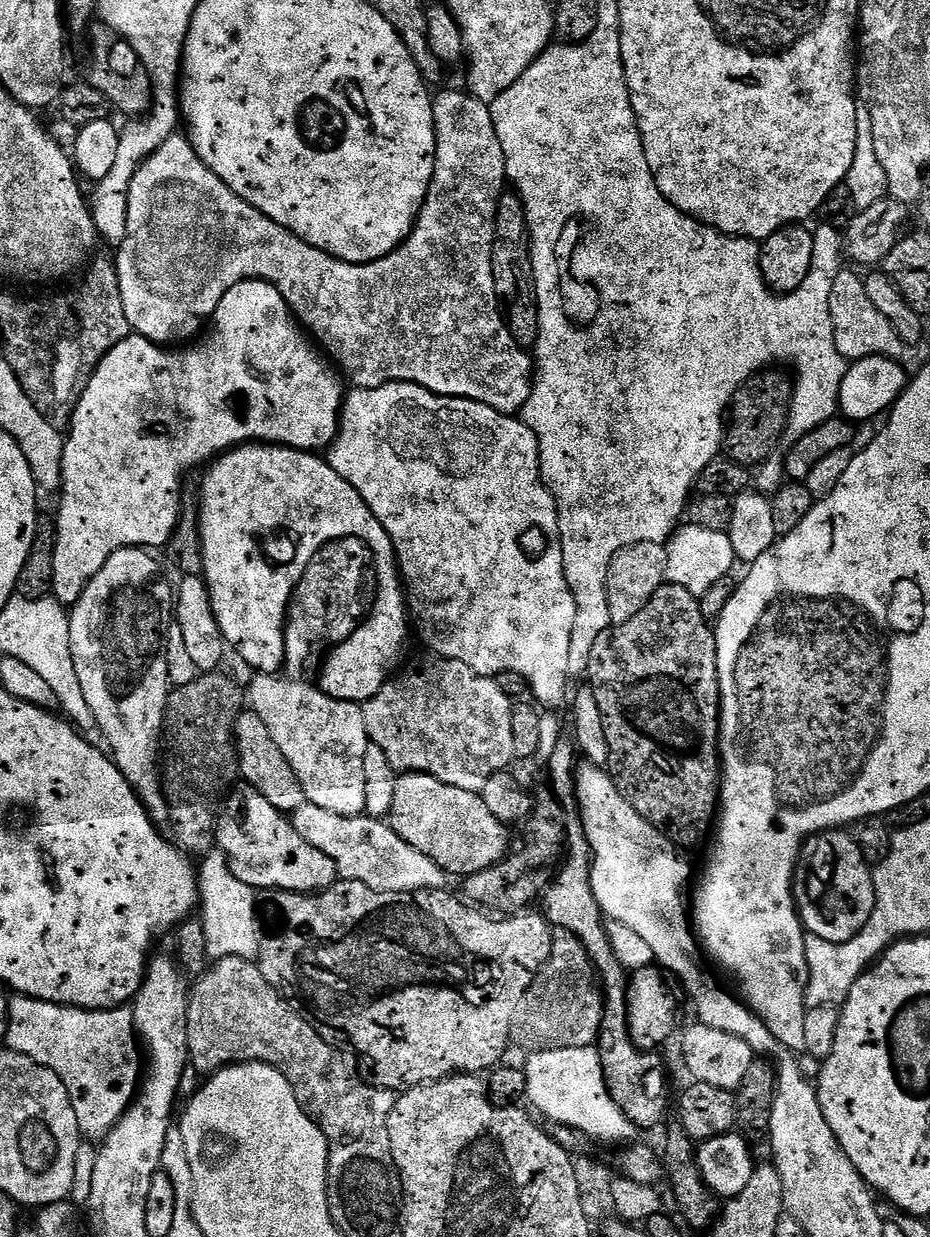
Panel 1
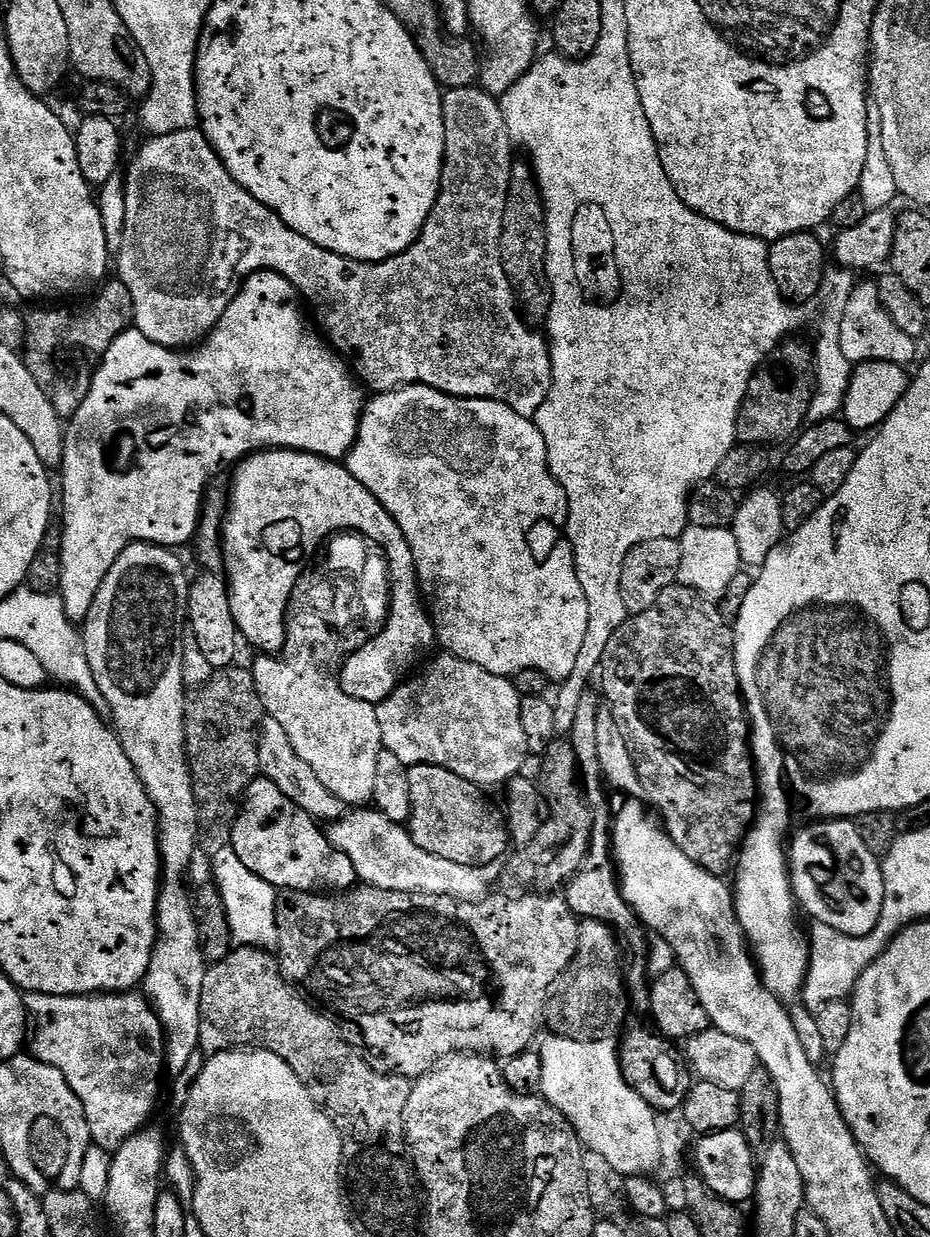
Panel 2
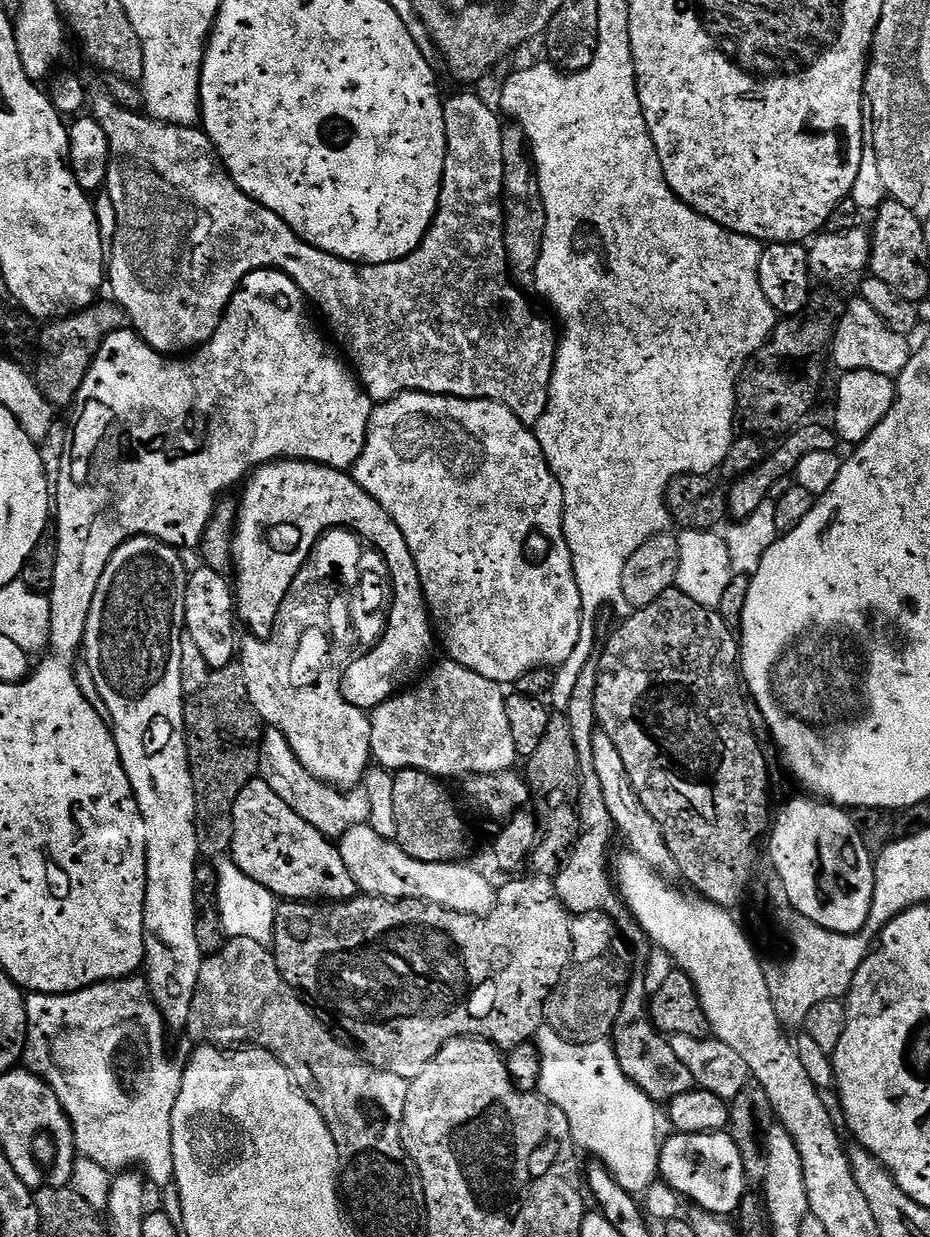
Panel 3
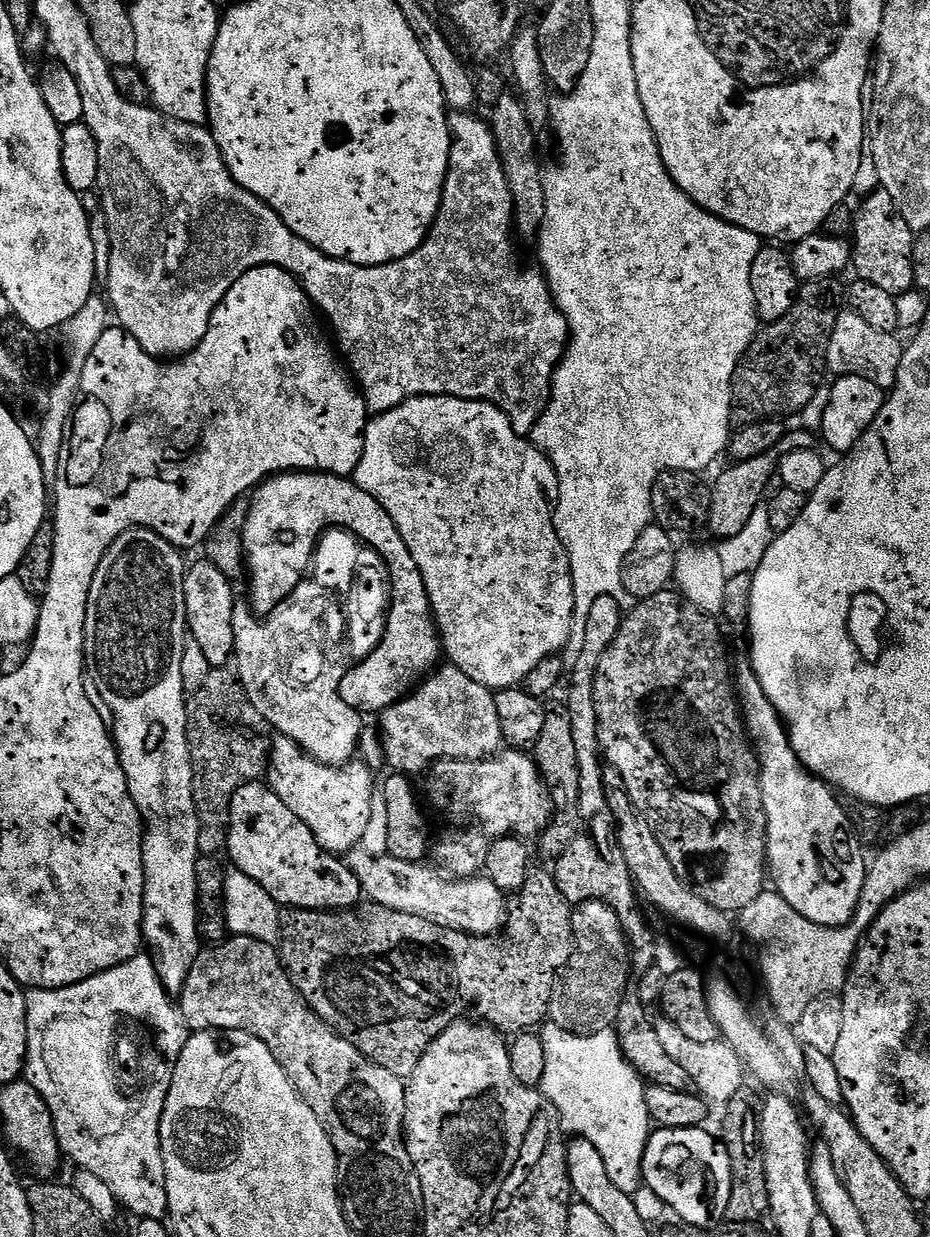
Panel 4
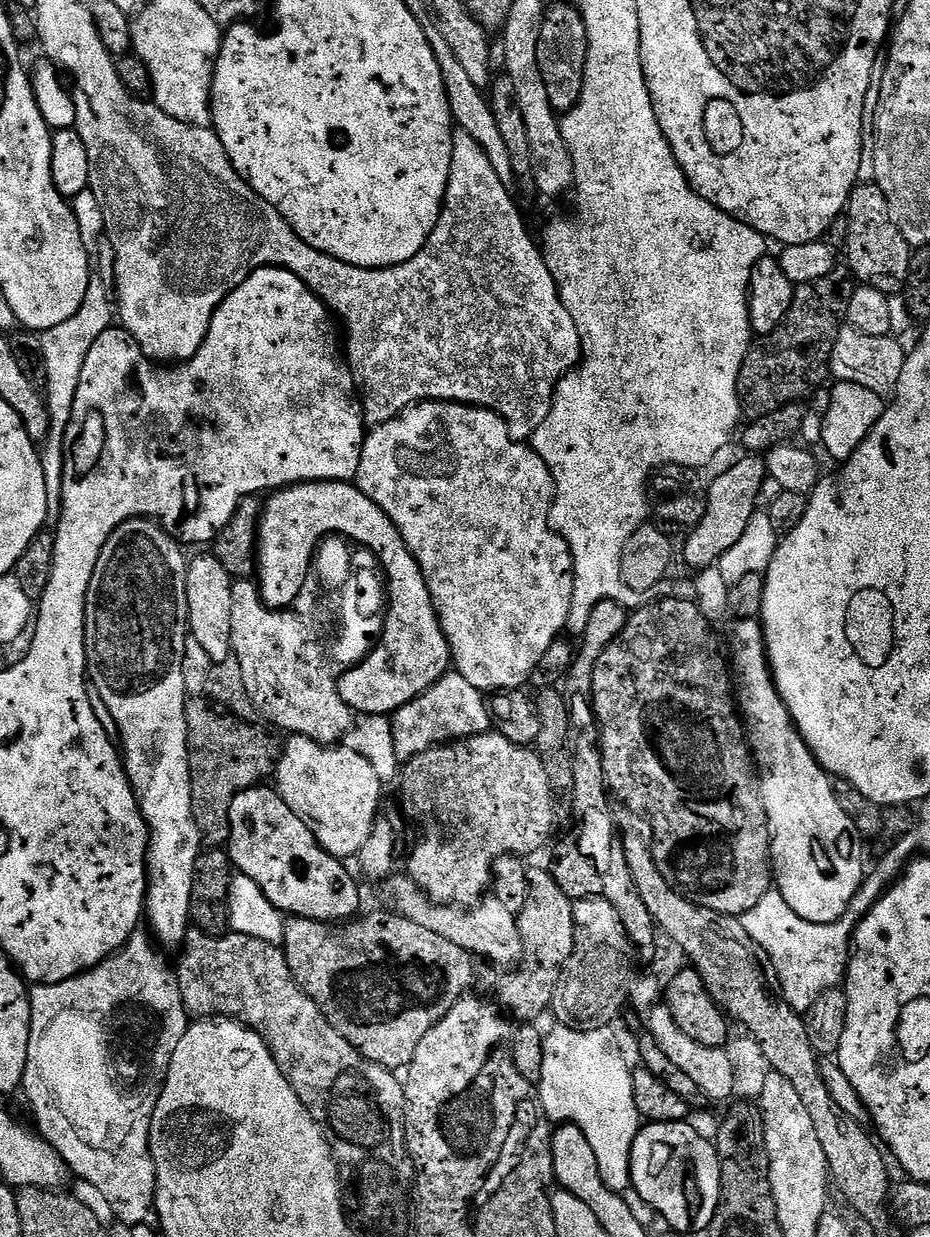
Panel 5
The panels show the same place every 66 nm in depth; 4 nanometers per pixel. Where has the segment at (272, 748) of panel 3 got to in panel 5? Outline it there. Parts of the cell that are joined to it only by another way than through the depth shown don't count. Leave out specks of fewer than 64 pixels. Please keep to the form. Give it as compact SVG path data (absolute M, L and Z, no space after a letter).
M295 734L287 737L280 753L280 761L276 763L274 773L274 787L280 797L306 822L306 826L314 834L314 838L330 853L337 858L344 856L359 857L362 846L366 846L366 838L370 838L372 827L377 816L381 815L380 788L382 782L378 773L362 754L355 752L347 746L329 746L320 744L317 740L311 740L305 736Z

